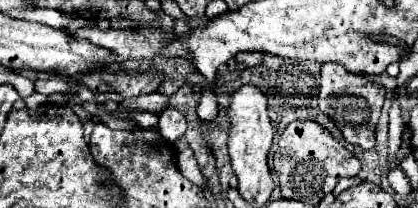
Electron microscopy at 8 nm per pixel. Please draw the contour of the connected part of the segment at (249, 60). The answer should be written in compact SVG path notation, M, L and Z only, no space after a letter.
M251 51L251 53L239 53L237 55L237 63L243 63L245 67L255 67L255 65L259 65L261 63L261 59L263 59L263 55L259 55L259 53L255 53L255 51Z

